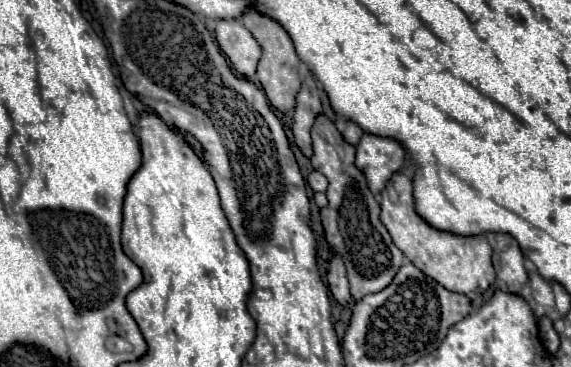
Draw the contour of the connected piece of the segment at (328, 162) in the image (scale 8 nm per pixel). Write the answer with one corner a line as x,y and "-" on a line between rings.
320,115
312,127
312,141
312,167
314,171
320,171
330,183
326,191
328,207
320,209
326,241
328,247
342,257
346,265
346,277
350,283
352,299
360,301
362,297
378,293
386,289
386,285
390,285
394,273
398,273
400,265
404,263
404,255
392,243
386,227
380,221
380,205
378,199
370,193
364,173
354,165
356,149
342,139
334,123
324,115

